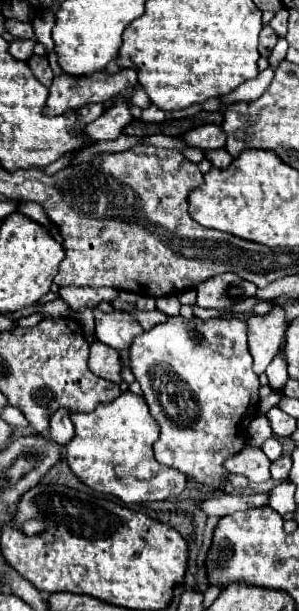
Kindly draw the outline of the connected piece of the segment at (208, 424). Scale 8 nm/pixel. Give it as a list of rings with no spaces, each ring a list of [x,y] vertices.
[[[175,315],[133,339],[129,365],[143,389],[151,415],[161,427],[161,435],[153,445],[159,463],[175,467],[203,485],[223,485],[229,479],[229,471],[223,463],[243,451],[249,443],[247,425],[257,415],[259,405],[259,377],[253,373],[251,363],[253,357],[247,349],[247,323],[237,317],[195,317],[187,321],[185,317]]]

